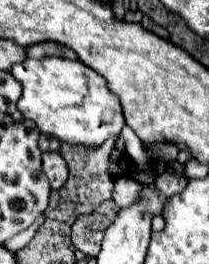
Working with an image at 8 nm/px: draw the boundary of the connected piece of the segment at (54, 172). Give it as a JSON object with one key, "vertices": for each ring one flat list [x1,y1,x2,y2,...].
{"vertices":[[43,153,43,171,51,183,51,189,61,189,67,181,67,165,59,153]]}

